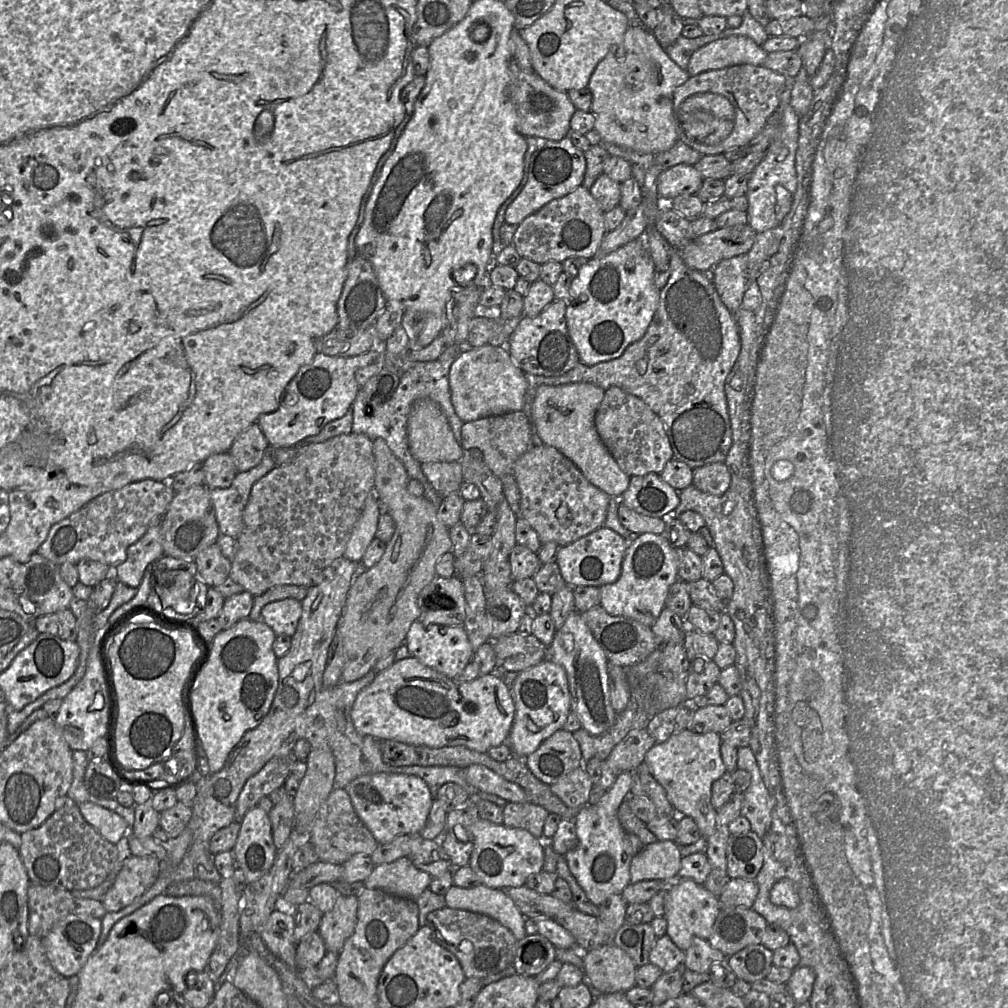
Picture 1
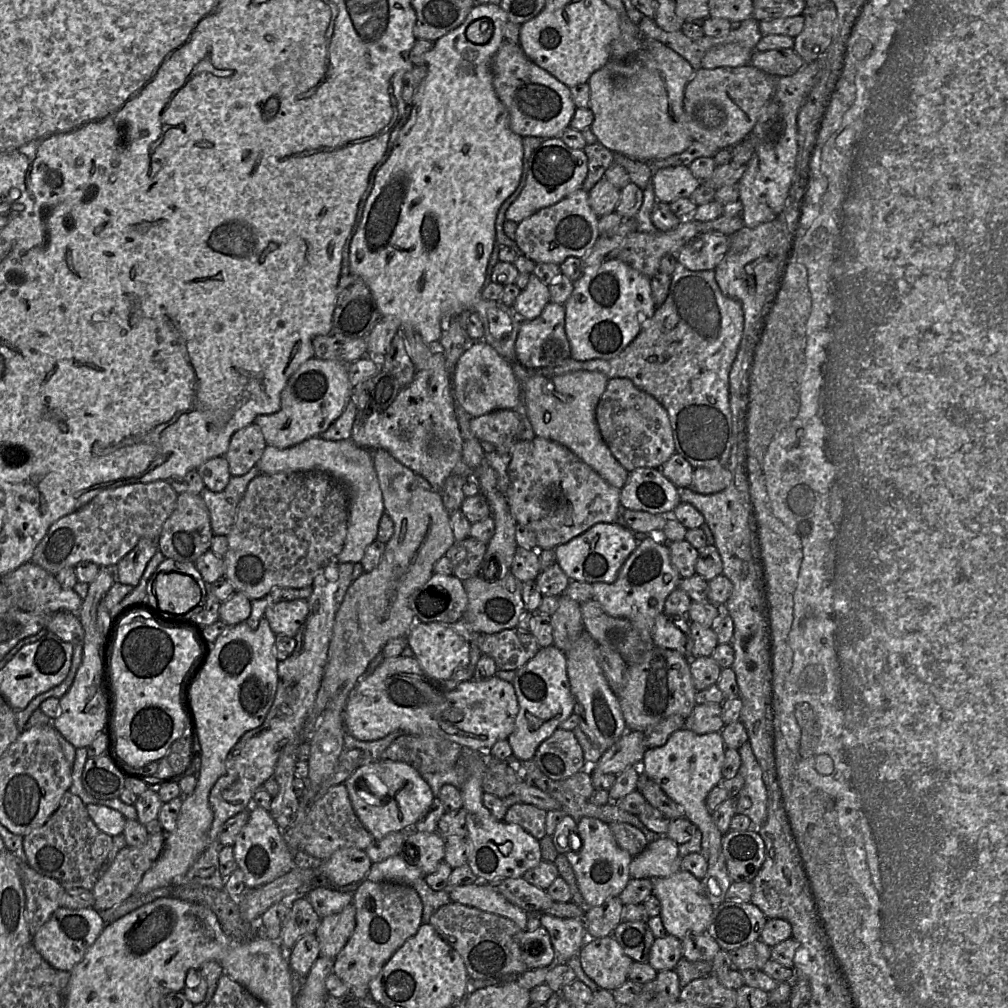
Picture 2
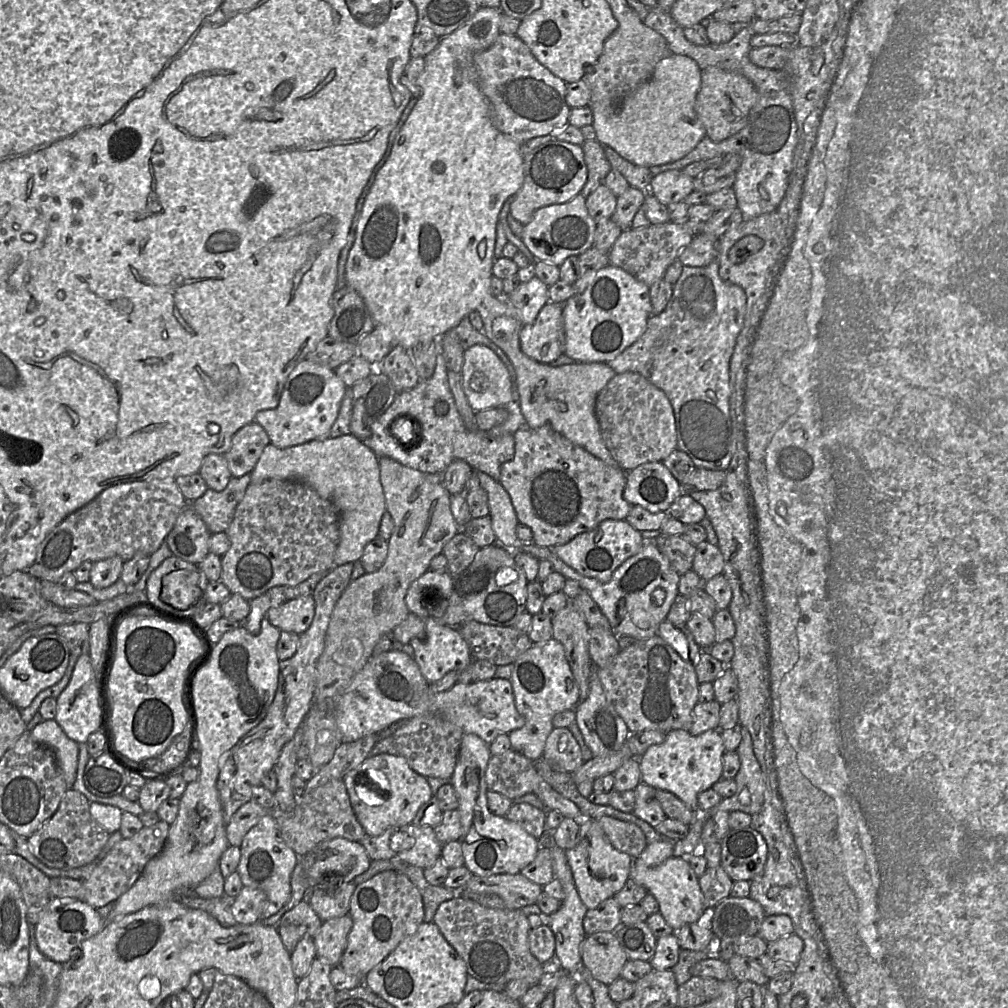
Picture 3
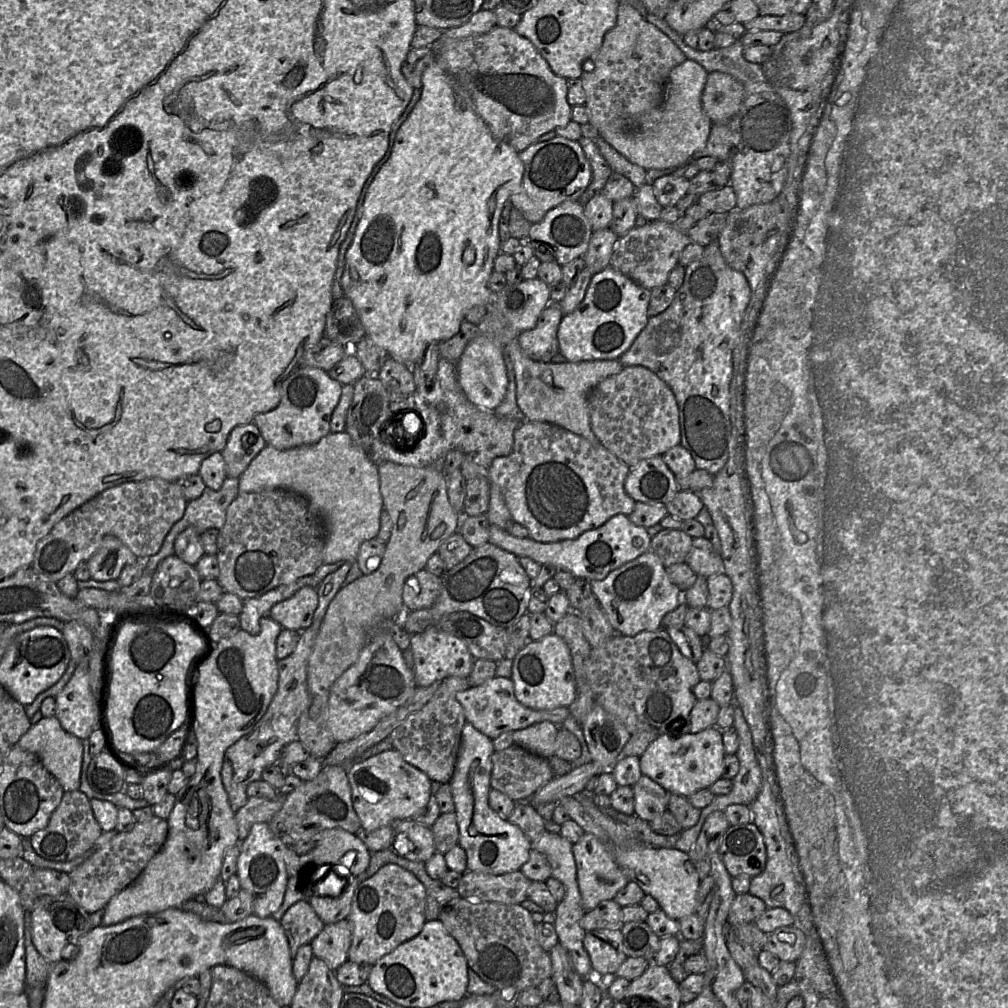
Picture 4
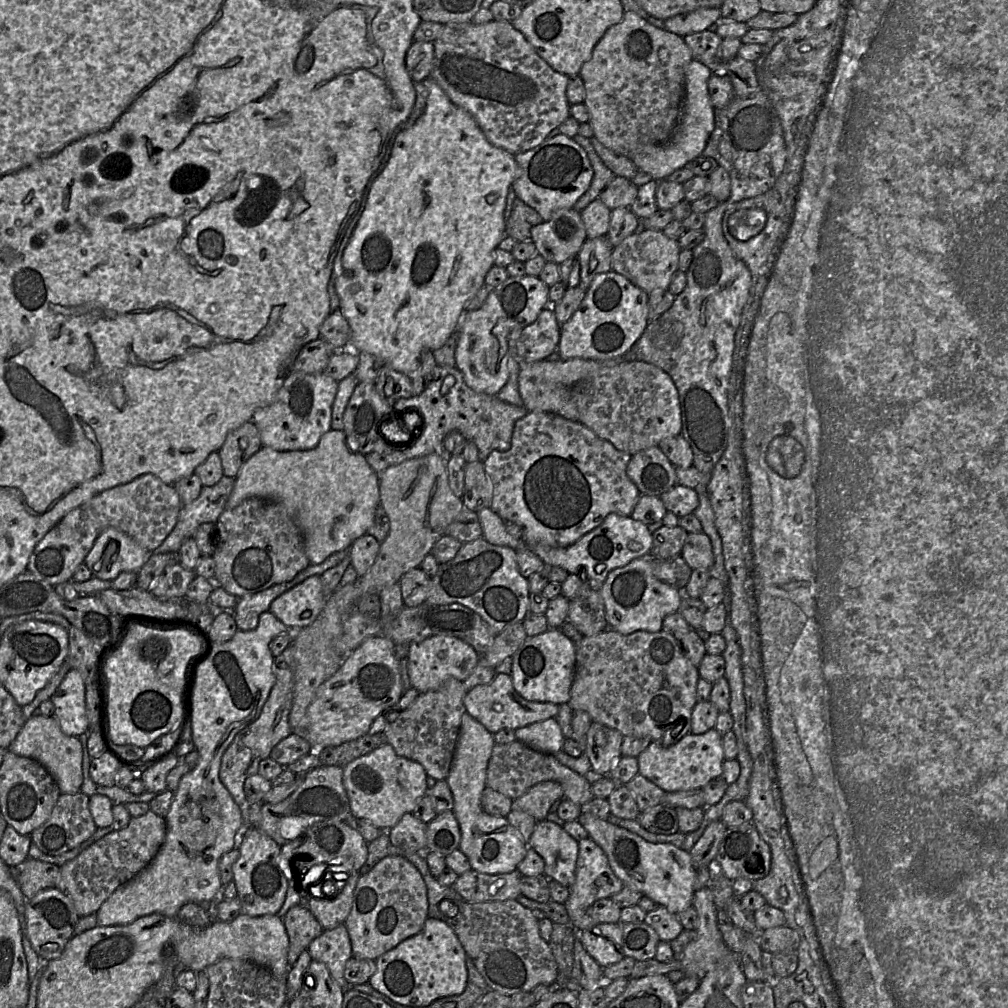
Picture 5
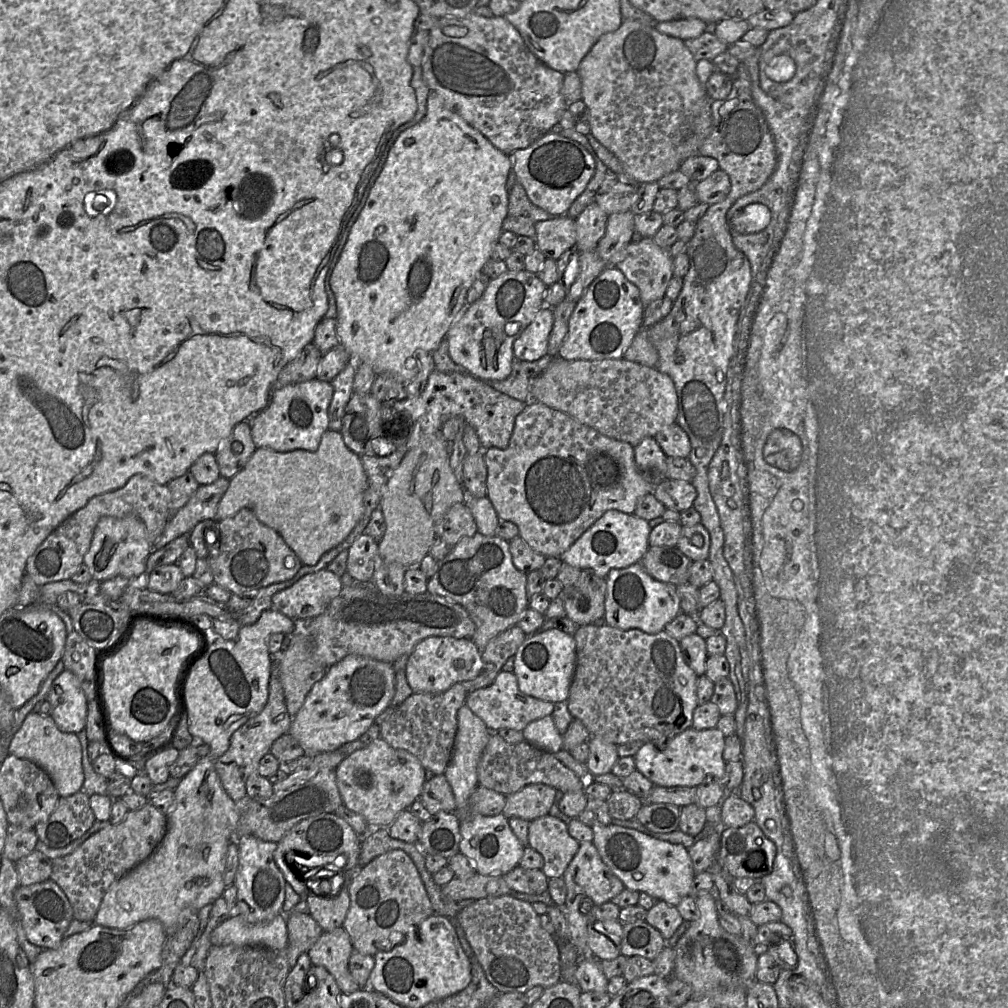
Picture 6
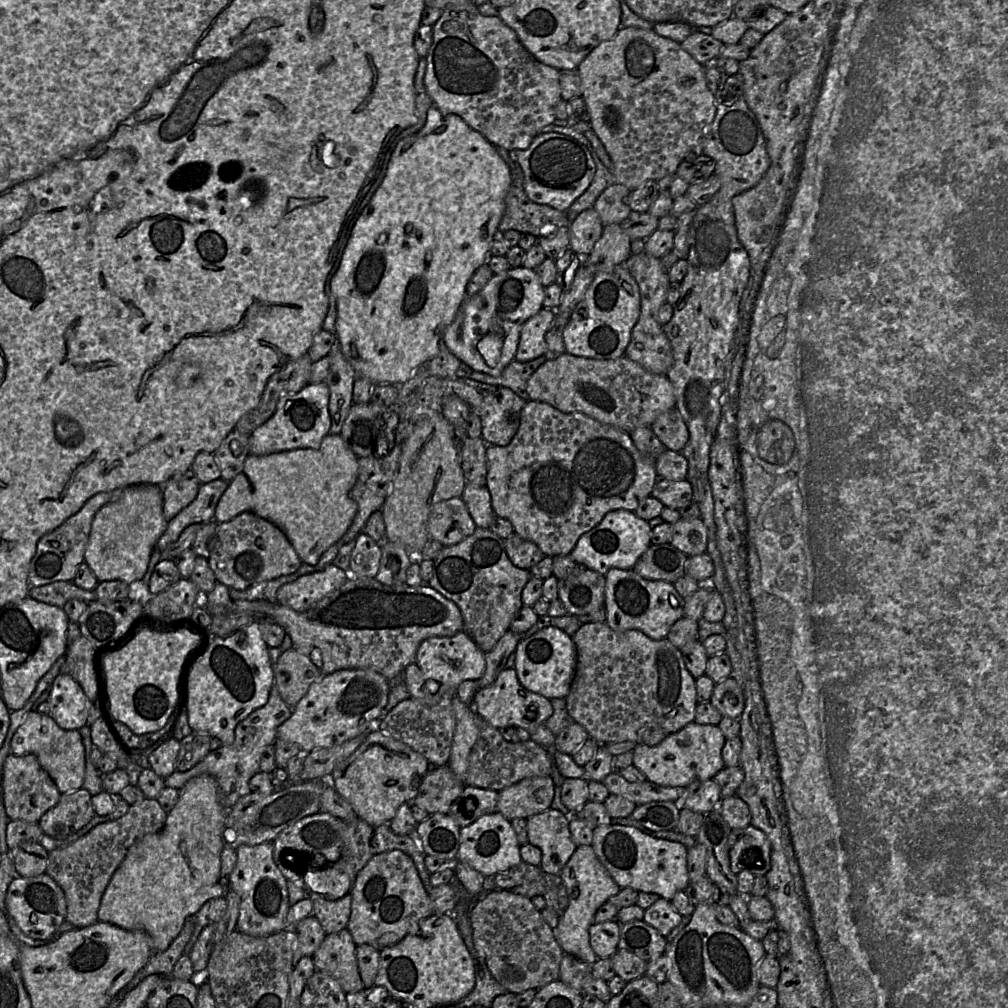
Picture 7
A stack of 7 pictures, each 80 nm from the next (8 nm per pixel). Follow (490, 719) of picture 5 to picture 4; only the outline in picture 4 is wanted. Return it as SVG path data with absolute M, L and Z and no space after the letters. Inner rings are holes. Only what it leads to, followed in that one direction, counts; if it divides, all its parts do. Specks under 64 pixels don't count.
M497 676L479 686L469 687L465 691L458 692L456 699L464 710L466 721L491 740L494 740L504 732L525 729L543 721L549 721L561 726L570 715L569 707L558 707L548 710L534 710L525 707L515 697L512 679Z

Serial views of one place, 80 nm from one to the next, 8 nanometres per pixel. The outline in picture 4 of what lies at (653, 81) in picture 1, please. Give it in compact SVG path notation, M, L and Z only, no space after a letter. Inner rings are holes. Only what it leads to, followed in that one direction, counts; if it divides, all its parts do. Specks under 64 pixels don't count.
M686 59L671 70L665 85L662 103L642 116L635 131L602 132L600 137L631 163L645 170L677 168L688 163L695 152L705 147L713 125L704 112L701 100L707 76L708 72L698 62Z

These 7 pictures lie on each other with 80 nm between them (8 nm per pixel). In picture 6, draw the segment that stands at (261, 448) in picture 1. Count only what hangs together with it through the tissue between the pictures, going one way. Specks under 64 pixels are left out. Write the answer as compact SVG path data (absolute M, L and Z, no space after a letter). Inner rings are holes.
M239 422L214 452L220 476L229 480L233 478L244 468L255 450L250 422Z

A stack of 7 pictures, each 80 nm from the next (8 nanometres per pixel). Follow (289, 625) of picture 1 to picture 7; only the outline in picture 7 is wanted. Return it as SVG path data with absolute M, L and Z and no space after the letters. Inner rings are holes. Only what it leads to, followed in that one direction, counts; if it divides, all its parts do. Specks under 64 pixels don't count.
M330 563L321 571L304 574L282 585L276 592L276 602L297 612L305 611L341 587L349 575Z

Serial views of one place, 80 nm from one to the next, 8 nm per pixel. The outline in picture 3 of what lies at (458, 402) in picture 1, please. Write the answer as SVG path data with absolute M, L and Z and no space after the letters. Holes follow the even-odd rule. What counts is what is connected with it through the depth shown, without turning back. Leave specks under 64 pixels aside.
M481 344L471 346L464 351L462 387L474 412L505 407L512 399L512 383L505 364L494 351Z

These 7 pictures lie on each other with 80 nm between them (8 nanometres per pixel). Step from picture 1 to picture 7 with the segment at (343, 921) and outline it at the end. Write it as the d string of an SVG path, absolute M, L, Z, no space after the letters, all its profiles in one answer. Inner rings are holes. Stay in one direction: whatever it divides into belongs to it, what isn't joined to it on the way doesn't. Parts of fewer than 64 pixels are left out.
M347 929L327 934L312 959L316 970L334 977L346 994L363 990L359 974L356 944Z

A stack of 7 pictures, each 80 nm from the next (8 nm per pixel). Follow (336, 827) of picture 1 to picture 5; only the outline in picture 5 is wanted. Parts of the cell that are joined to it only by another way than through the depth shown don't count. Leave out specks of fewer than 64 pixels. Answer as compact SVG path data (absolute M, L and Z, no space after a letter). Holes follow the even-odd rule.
M320 765L301 777L300 785L285 800L276 804L263 804L255 827L282 846L297 839L315 823L328 820L346 821L352 815L343 784L343 767Z

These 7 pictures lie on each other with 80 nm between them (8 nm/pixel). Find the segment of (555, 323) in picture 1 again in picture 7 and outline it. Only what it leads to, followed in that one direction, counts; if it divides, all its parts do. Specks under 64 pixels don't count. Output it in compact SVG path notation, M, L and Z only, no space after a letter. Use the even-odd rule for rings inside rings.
M543 308L522 326L515 354L518 362L528 362L544 356L546 352L546 334L555 319L556 309Z

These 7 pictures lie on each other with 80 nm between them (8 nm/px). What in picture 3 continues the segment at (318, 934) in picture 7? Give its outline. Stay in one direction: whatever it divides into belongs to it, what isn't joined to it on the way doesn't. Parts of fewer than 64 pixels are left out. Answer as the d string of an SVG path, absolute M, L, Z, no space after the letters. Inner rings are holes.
M304 899L281 917L277 929L283 945L291 954L303 937L314 937L322 923L308 900Z

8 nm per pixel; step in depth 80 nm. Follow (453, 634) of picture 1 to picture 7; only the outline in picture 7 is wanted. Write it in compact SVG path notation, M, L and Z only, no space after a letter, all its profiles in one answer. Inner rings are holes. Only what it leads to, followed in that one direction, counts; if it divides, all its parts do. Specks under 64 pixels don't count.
M464 632L454 636L430 637L423 640L414 660L404 670L404 681L412 698L426 705L437 704L445 693L455 693L465 680L478 680L485 671L485 653Z

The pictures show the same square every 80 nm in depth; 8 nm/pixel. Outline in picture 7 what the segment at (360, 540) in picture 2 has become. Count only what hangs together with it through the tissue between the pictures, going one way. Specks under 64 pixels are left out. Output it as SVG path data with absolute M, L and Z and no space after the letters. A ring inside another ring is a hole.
M339 434L324 436L318 449L293 449L260 456L249 454L242 471L229 482L219 499L214 520L226 522L242 512L252 512L284 533L302 563L316 565L321 555L346 533L357 513L357 503L351 497L358 476L357 458Z

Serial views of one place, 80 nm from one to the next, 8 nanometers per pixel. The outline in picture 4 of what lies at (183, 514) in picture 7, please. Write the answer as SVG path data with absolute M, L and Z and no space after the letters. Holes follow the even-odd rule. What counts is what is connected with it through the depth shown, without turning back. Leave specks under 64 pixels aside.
M226 477L219 490L206 486L199 498L188 501L183 517L172 526L160 550L144 560L145 572L153 573L163 559L174 555L174 541L188 527L195 528L199 534L211 528L221 529L227 509L238 494L239 478Z

